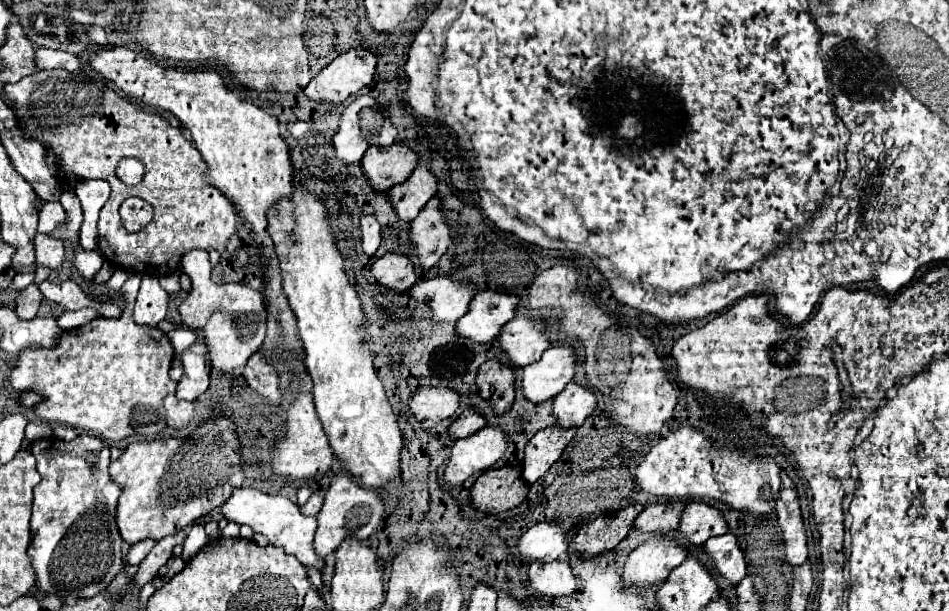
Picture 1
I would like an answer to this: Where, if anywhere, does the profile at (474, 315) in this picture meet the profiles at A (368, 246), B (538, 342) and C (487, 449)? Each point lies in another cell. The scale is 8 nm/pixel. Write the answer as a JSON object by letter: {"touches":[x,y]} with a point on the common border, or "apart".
{"A":"apart","B":{"touches":[501,328]},"C":"apart"}

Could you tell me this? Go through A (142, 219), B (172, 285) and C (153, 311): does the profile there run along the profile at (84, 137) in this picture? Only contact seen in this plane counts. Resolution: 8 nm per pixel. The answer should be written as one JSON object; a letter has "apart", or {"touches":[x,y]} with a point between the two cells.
{"A":{"touches":[140,198]},"B":{"touches":[168,273]},"C":{"touches":[152,274]}}

